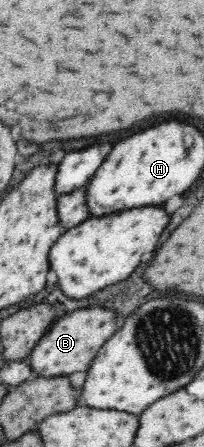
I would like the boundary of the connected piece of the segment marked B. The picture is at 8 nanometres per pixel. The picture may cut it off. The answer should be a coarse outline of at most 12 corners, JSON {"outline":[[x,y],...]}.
{"outline":[[115,312],[57,318],[31,351],[35,376],[87,370],[117,332]]}

